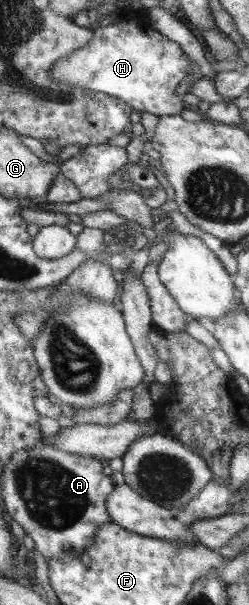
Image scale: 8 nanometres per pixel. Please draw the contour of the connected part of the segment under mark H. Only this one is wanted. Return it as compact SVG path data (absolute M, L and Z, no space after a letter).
M129 16L127 20L121 20L116 25L95 29L87 44L75 52L71 52L67 60L55 60L55 64L49 70L49 77L53 81L61 81L67 85L77 84L90 91L114 96L125 101L125 104L143 115L145 113L155 114L158 117L179 115L186 105L181 101L181 96L175 95L175 88L185 78L190 59L175 42L167 40L165 36L151 29L146 23L144 23L145 30L139 30L139 22L141 23L141 20L133 20Z

